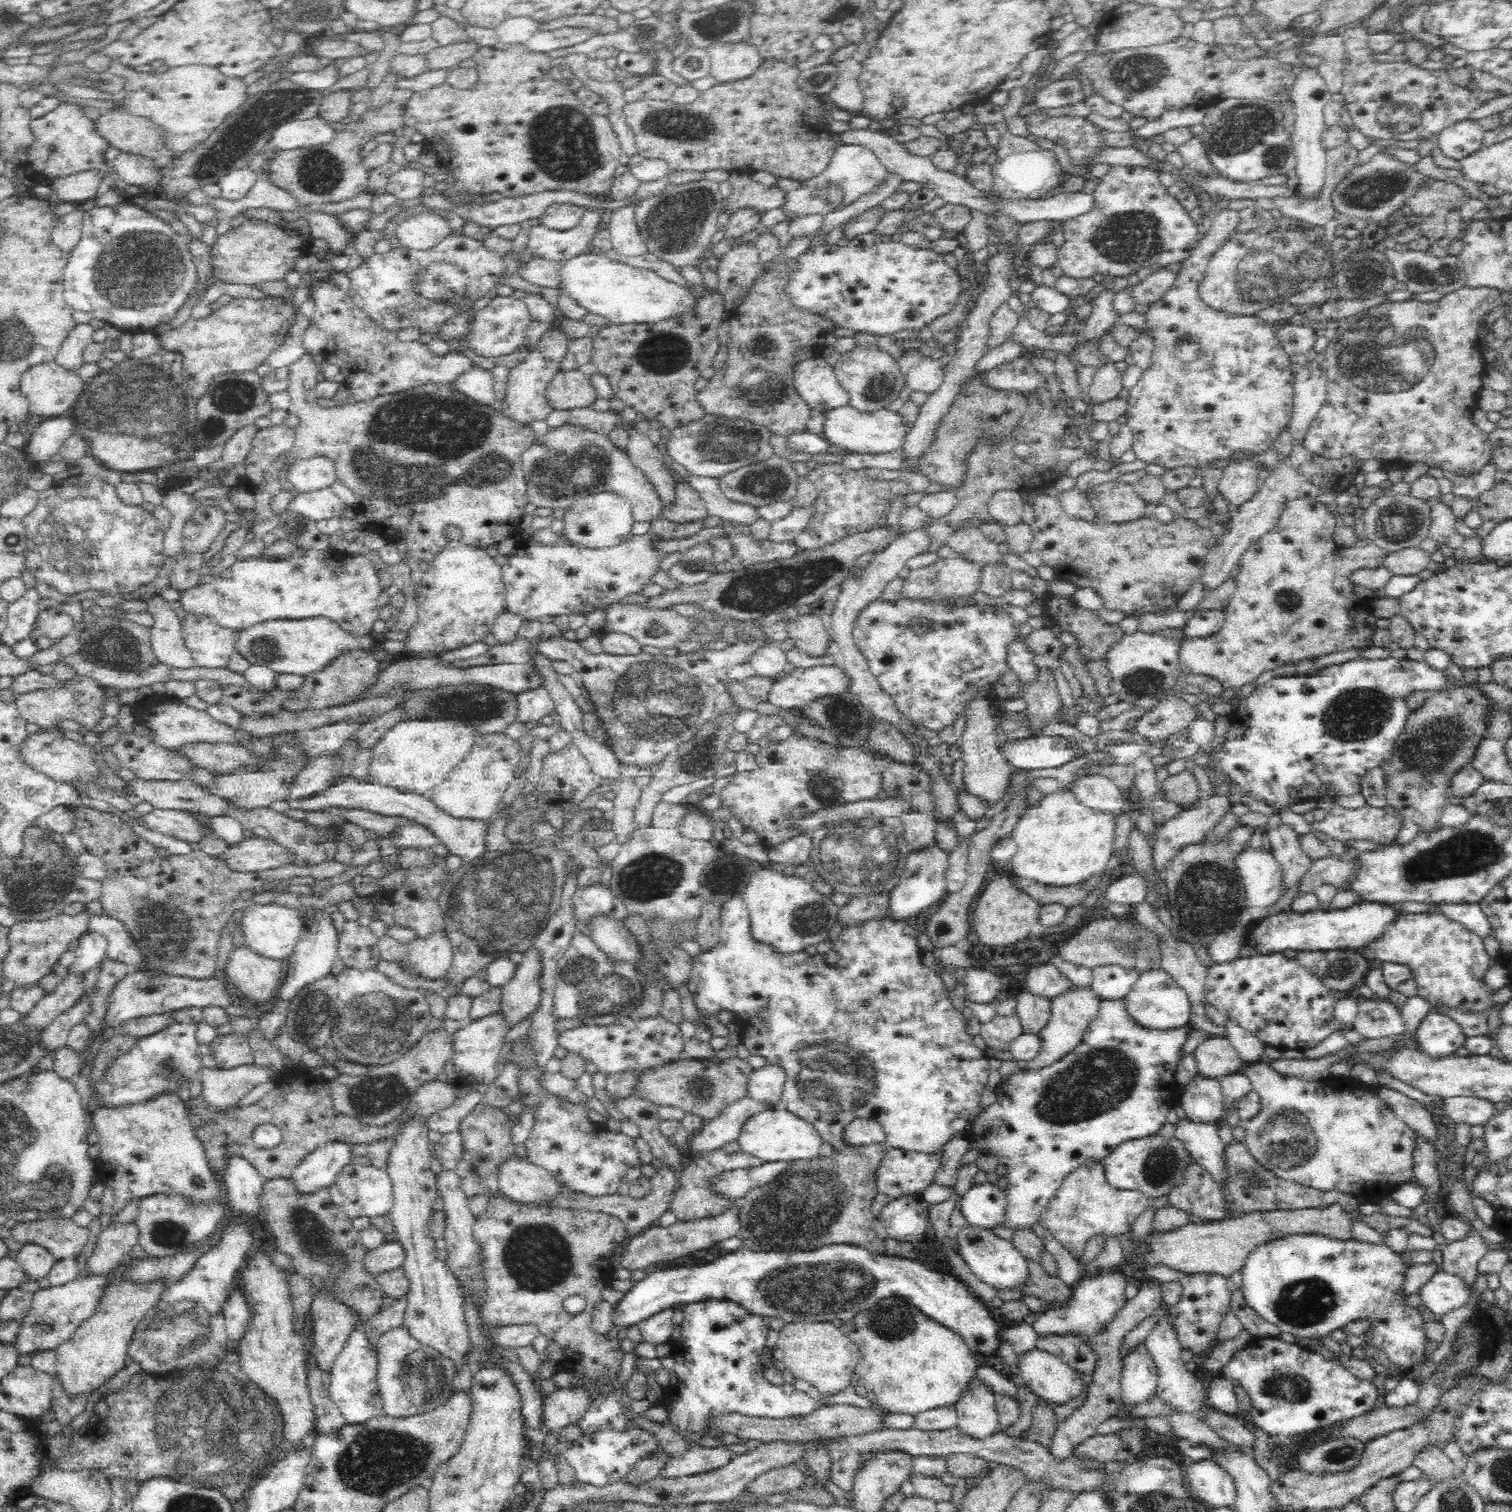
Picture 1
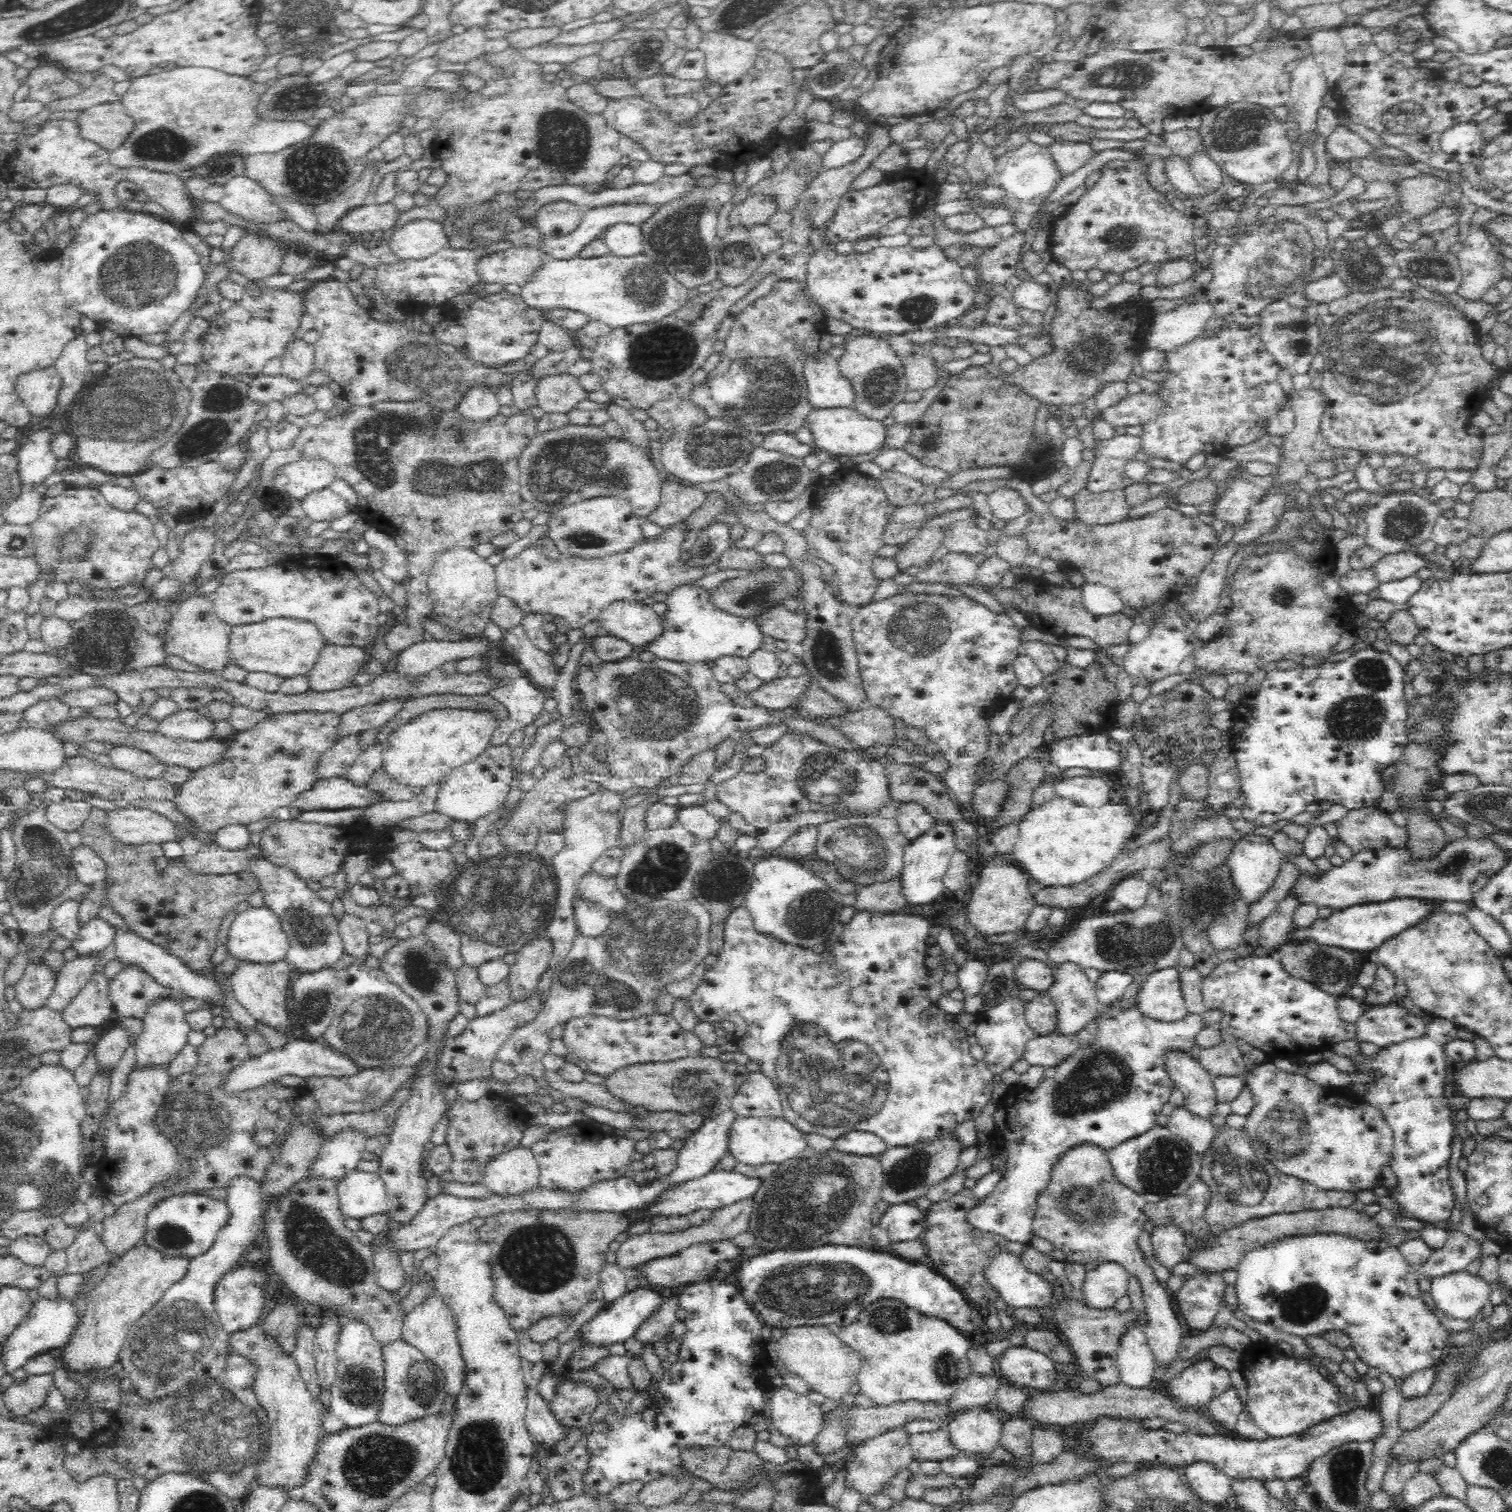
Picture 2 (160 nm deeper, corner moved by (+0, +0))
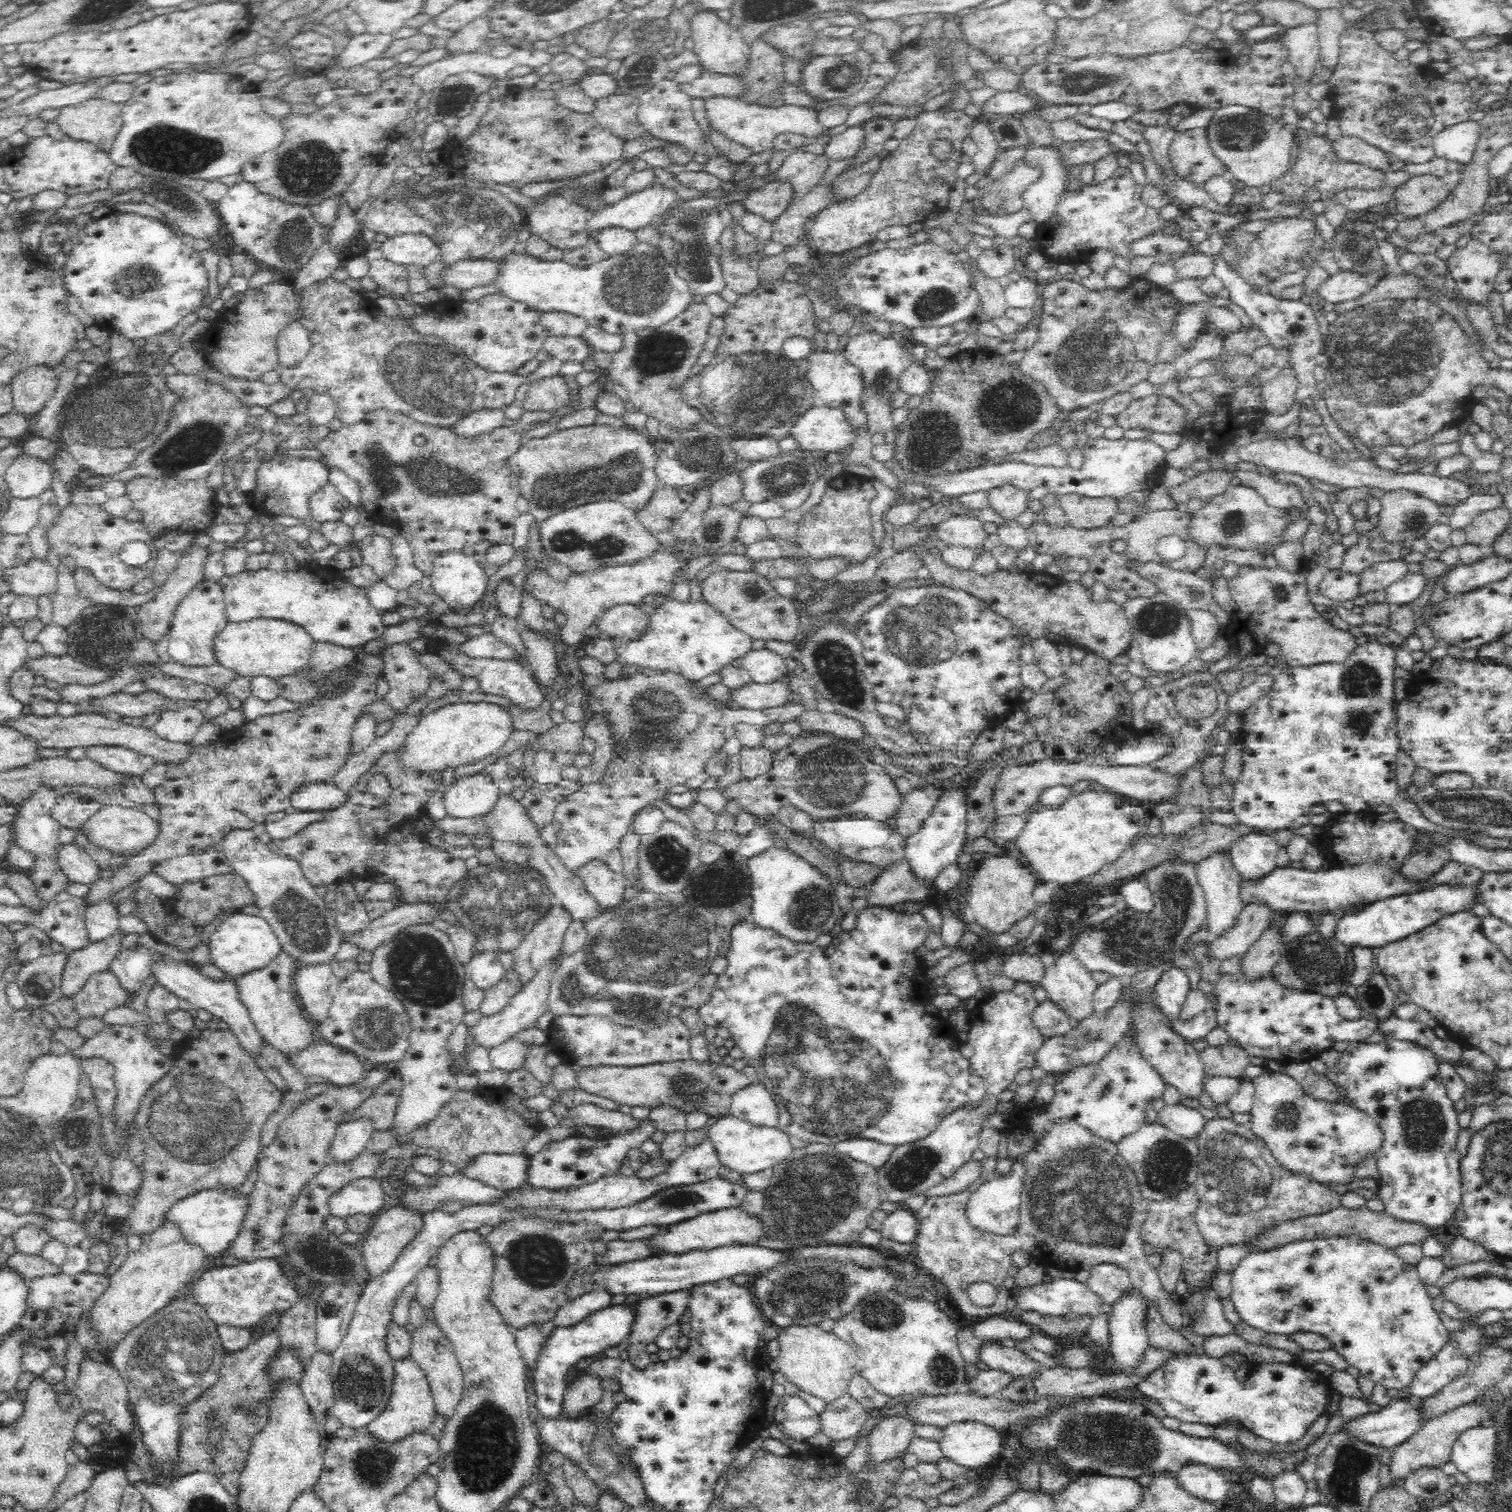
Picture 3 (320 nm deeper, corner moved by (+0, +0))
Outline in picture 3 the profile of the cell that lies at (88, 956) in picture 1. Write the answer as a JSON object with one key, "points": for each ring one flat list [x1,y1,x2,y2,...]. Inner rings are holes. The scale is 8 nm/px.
{"points":[[106,901,85,911,85,928,90,944,104,942,119,931,117,908]]}

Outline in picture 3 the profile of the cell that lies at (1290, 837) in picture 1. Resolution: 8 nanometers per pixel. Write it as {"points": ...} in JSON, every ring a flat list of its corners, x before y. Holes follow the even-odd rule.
{"points":[[1266,901,1246,903,1240,918,1228,934,1212,941,1212,953,1221,960,1233,955,1244,956,1271,924,1274,911]]}

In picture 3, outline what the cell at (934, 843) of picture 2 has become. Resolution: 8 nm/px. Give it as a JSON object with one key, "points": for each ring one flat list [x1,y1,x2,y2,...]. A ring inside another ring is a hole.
{"points":[[963,787,945,790,939,796,930,816,922,828,905,839,904,856,916,883,930,890,936,890,935,880,939,872,948,864,958,860,967,836,967,804]]}

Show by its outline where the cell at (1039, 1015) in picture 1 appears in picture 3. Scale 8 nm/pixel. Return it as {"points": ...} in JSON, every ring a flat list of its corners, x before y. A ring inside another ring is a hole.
{"points":[[1047,999,1032,1010,1032,1024,1043,1037,1056,1036,1070,1030,1076,1021,1069,1019,1054,1001]]}

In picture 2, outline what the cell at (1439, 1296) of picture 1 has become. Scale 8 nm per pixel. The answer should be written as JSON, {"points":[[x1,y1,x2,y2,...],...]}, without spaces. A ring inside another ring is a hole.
{"points":[[1464,1270,1433,1278,1429,1292,1440,1312,1450,1318,1469,1320,1480,1315,1490,1291,1480,1277]]}

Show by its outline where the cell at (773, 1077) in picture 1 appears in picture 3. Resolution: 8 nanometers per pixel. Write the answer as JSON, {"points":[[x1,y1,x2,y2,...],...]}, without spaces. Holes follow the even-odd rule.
{"points":[[757,1079,732,1095,729,1114,752,1124,777,1126,779,1123,779,1107,771,1092]]}

